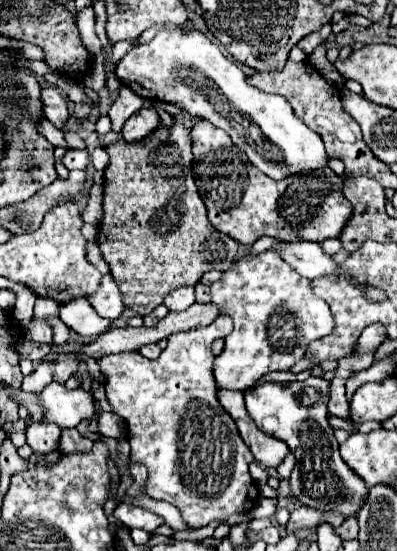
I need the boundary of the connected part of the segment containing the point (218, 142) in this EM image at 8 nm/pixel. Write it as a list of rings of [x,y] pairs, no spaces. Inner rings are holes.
[[[198,121],[192,131],[194,163],[192,173],[198,193],[208,209],[210,223],[236,239],[238,243],[252,245],[256,239],[268,235],[282,241],[324,241],[340,237],[342,229],[352,217],[352,205],[342,195],[344,177],[336,175],[330,167],[320,167],[306,173],[288,175],[282,181],[272,181],[256,169],[248,157],[230,141],[228,133],[208,123]]]

